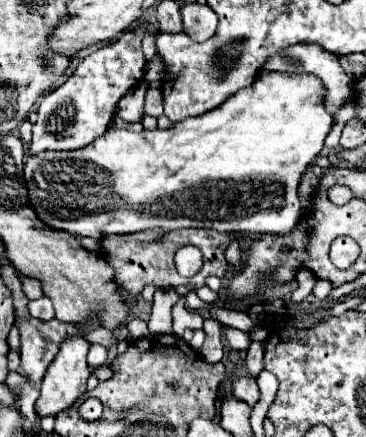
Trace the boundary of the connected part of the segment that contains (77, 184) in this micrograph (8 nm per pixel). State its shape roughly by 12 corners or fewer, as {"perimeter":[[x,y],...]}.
{"perimeter":[[315,75],[25,163],[95,237],[289,235],[333,127]]}

